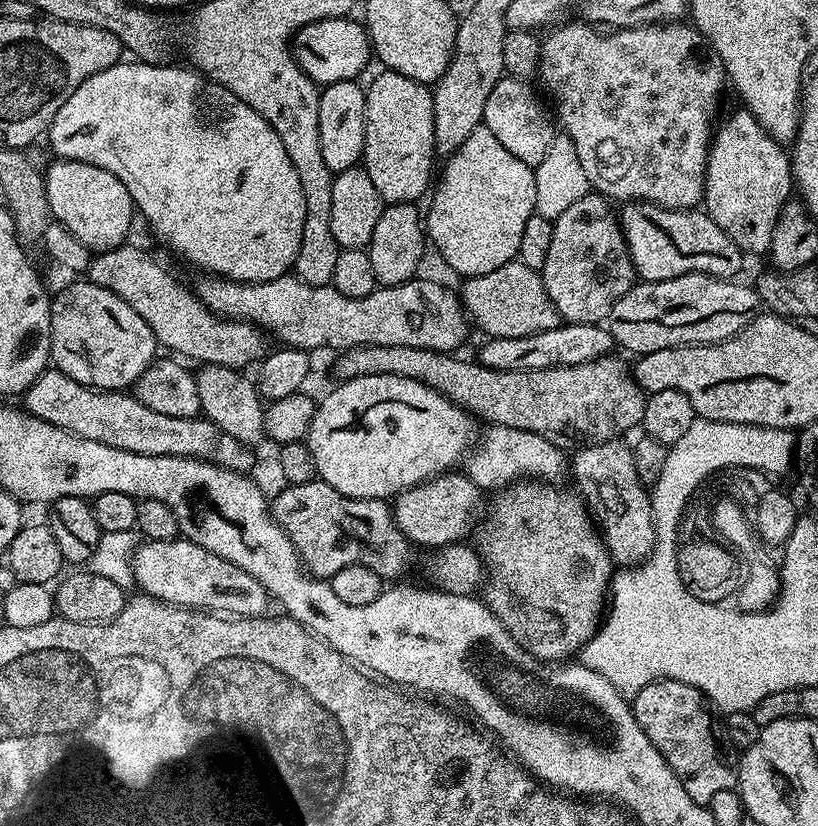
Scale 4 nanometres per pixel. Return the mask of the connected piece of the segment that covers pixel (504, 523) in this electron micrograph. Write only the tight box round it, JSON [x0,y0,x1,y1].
[478,482,614,662]

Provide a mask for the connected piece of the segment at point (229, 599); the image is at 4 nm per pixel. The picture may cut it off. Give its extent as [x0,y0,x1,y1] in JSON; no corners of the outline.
[132,538,270,616]

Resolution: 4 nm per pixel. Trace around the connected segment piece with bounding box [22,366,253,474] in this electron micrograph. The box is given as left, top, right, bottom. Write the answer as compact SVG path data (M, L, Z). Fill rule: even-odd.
M52 366L49 367L39 378L32 383L27 392L23 393L22 401L23 411L26 411L31 416L37 416L38 418L50 422L54 426L58 426L62 430L70 430L74 434L78 434L82 438L90 438L94 442L102 442L106 446L118 446L122 450L130 450L134 454L150 454L151 456L188 456L191 460L205 460L211 464L217 464L223 468L229 468L235 472L242 472L245 474L251 473L252 468L252 452L253 449L247 444L238 442L238 438L230 438L230 434L226 434L226 430L222 430L218 426L214 426L209 420L203 418L170 418L170 414L158 414L154 410L150 410L150 406L142 406L142 402L138 402L135 395L129 394L127 391L121 390L118 392L102 392L98 388L88 388L84 384L74 382L74 378L70 378L66 374L62 374L59 368Z

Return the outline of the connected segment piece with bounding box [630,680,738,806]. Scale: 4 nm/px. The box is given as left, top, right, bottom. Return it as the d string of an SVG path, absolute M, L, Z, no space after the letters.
M656 680L637 696L631 697L630 703L638 726L642 726L646 738L654 742L658 754L666 758L682 786L686 786L686 794L690 794L694 802L706 806L714 794L737 787L737 769L724 761L720 740L712 729L713 709L697 688L677 680Z

